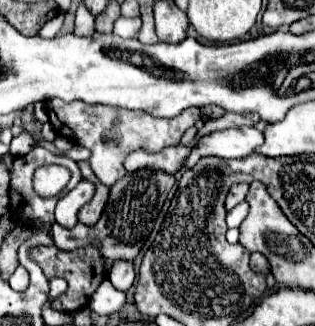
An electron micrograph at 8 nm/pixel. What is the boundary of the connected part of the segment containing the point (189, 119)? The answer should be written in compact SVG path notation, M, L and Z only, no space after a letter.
M60 99L48 101L48 117L54 127L54 131L62 137L76 139L78 145L92 151L90 165L94 175L100 179L102 185L112 187L120 177L126 175L124 171L124 159L130 151L146 149L146 151L162 151L164 147L178 145L180 137L186 133L188 127L192 127L200 119L200 109L192 107L180 113L172 119L158 119L144 111L128 111L120 107L108 107L108 105L86 105L82 101L64 103Z

